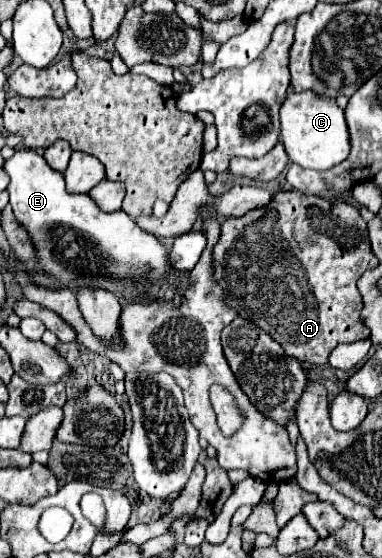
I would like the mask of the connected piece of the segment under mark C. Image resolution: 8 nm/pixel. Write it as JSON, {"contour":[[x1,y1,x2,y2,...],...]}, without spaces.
{"contour":[[313,90,291,92,281,104,281,142,291,162,301,168,329,170,349,156,349,132,343,110,333,98,315,94]]}

